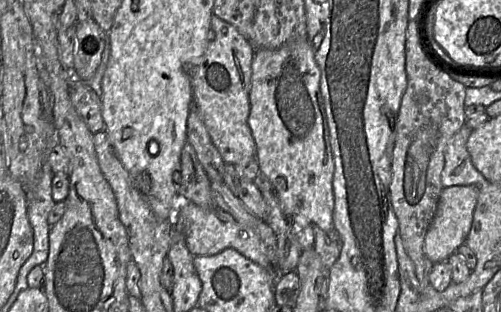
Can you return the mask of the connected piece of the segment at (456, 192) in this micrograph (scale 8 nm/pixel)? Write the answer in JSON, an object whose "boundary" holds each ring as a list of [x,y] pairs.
{"boundary":[[[470,186],[443,187],[436,212],[424,238],[423,250],[432,263],[446,261],[463,245],[470,231],[473,212],[478,198],[478,188]]]}

